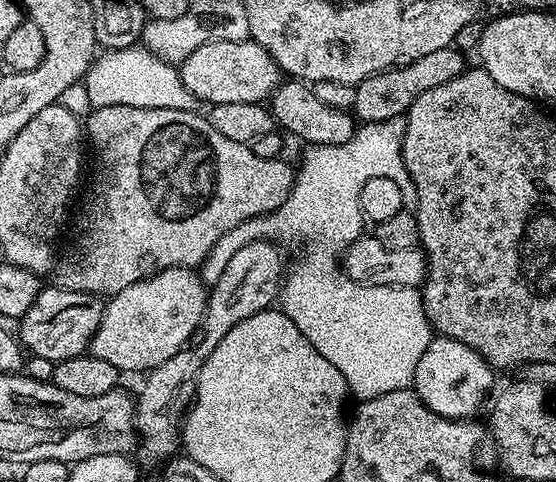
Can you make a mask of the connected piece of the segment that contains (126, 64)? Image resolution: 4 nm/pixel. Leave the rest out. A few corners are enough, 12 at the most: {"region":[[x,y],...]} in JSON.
{"region":[[141,44],[102,51],[83,79],[95,108],[198,113],[180,71]]}

